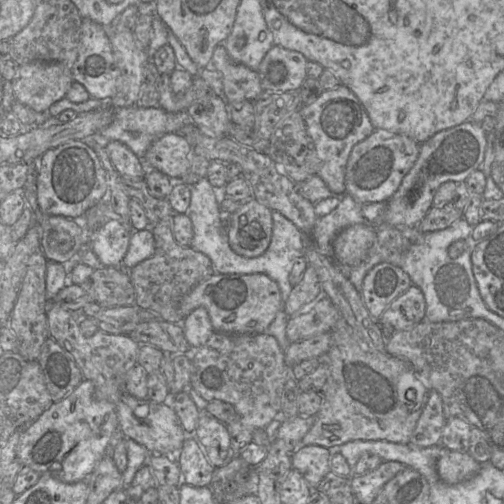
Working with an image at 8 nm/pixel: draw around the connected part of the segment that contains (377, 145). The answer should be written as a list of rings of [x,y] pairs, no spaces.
[[[374,130],[350,152],[345,170],[346,193],[361,204],[386,202],[414,165],[419,155],[419,148],[419,143],[405,135]]]

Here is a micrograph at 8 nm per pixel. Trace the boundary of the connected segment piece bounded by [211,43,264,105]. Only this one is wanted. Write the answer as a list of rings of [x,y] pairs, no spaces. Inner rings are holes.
[[[224,43],[216,46],[211,66],[222,74],[223,97],[228,105],[244,100],[254,101],[264,92],[258,71],[233,61]]]

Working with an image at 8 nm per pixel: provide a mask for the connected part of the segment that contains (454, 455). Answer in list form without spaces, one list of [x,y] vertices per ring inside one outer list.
[[[441,447],[436,468],[441,481],[454,485],[474,477],[482,464],[476,461],[468,452],[458,452]]]

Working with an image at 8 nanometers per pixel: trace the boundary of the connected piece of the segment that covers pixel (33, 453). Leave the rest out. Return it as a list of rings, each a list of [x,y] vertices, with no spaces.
[[[84,379],[64,399],[53,402],[34,422],[22,431],[17,446],[17,456],[24,467],[30,467],[41,475],[50,475],[65,483],[87,480],[98,462],[108,454],[108,444],[114,432],[119,430],[119,421],[113,403],[95,397],[95,386]]]

